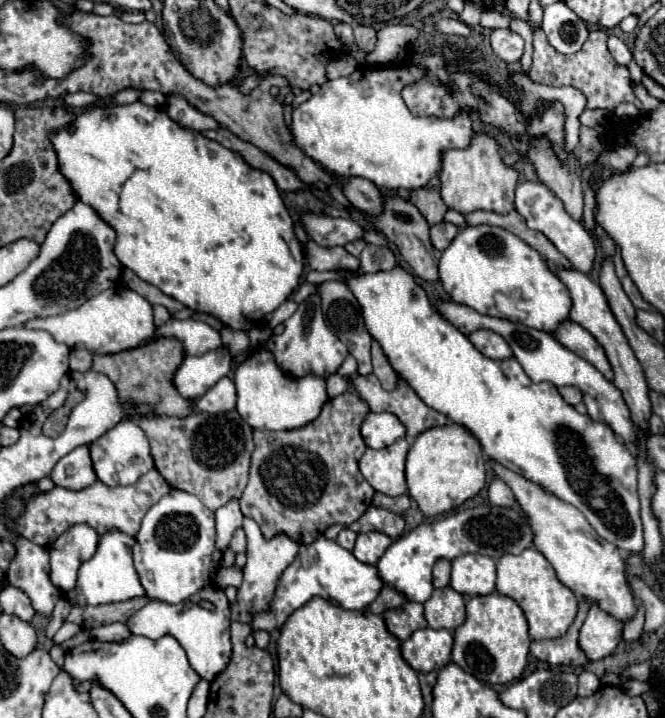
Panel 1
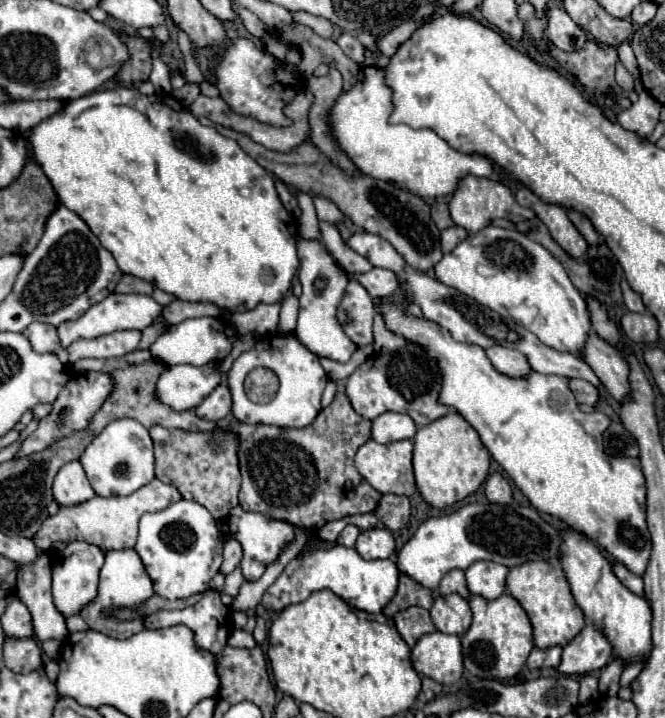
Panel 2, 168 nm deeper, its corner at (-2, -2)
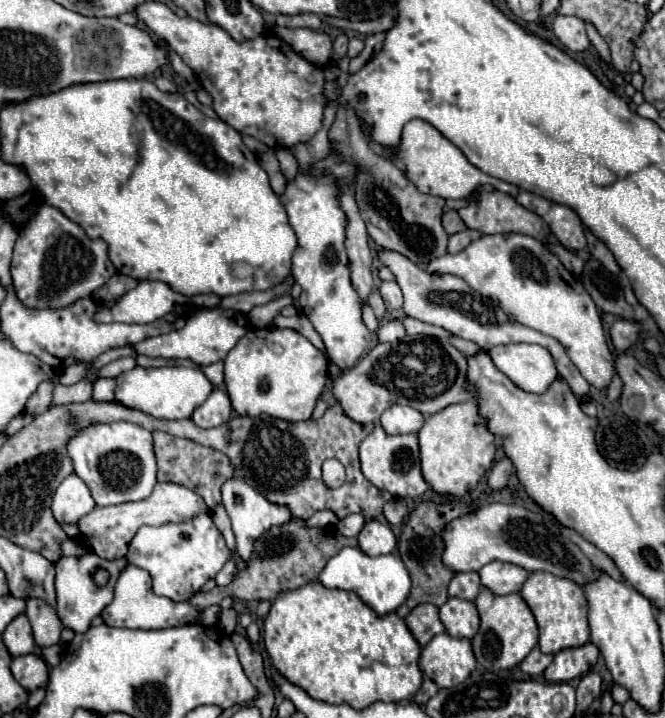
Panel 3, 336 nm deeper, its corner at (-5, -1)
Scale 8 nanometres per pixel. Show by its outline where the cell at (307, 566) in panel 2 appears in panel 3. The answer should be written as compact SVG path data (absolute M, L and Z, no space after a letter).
M344 547L338 555L334 555L324 571L320 573L320 583L330 589L346 589L354 591L368 607L372 607L378 615L394 613L408 597L410 593L410 577L408 569L404 569L404 563L396 555L380 555L370 557L354 547Z

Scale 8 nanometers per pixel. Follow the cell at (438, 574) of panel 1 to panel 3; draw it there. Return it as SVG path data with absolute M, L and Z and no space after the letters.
M456 573L456 577L450 581L448 587L450 597L458 597L458 599L468 599L474 601L480 593L480 577L478 573Z

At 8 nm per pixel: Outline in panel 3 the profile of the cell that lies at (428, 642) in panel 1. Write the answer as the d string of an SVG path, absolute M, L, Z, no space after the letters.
M448 633L436 635L420 657L420 669L438 687L454 687L470 677L476 669L476 659L468 639L456 639Z

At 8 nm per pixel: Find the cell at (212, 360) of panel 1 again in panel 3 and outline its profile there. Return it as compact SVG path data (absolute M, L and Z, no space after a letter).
M134 367L130 371L124 371L116 377L116 389L114 389L114 401L122 403L124 407L142 411L154 419L188 419L192 417L194 409L200 407L208 395L212 393L214 385L206 379L206 375L200 369L190 367L158 367L158 369L144 369Z

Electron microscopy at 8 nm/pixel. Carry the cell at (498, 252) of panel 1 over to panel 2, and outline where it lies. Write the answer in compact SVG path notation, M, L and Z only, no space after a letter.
M485 226L483 230L469 234L465 242L445 254L433 272L443 284L467 294L501 316L519 304L535 306L537 316L527 328L543 344L561 352L579 354L591 330L585 298L575 290L561 262L555 260L541 244L529 240L517 230Z

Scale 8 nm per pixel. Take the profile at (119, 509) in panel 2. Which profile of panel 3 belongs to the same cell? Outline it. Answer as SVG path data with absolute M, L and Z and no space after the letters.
M156 483L150 497L134 503L112 505L112 507L94 507L88 517L82 517L78 527L82 531L82 539L86 539L86 547L94 551L102 559L120 559L128 551L128 543L136 535L142 525L164 525L164 523L180 523L190 521L200 513L208 513L204 499L192 489L176 483Z

